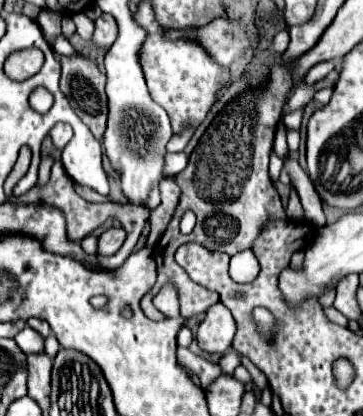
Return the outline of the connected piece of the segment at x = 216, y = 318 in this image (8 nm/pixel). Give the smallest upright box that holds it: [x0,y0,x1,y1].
[197,303,235,353]

